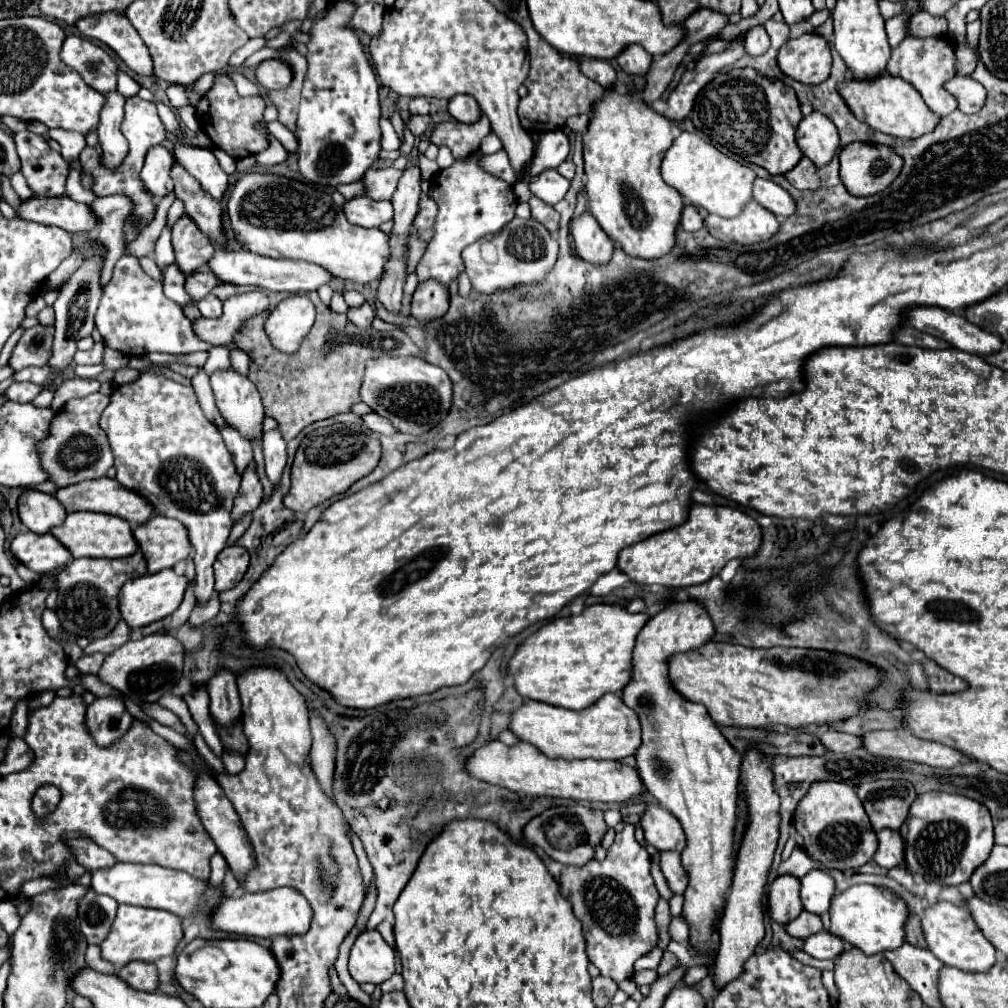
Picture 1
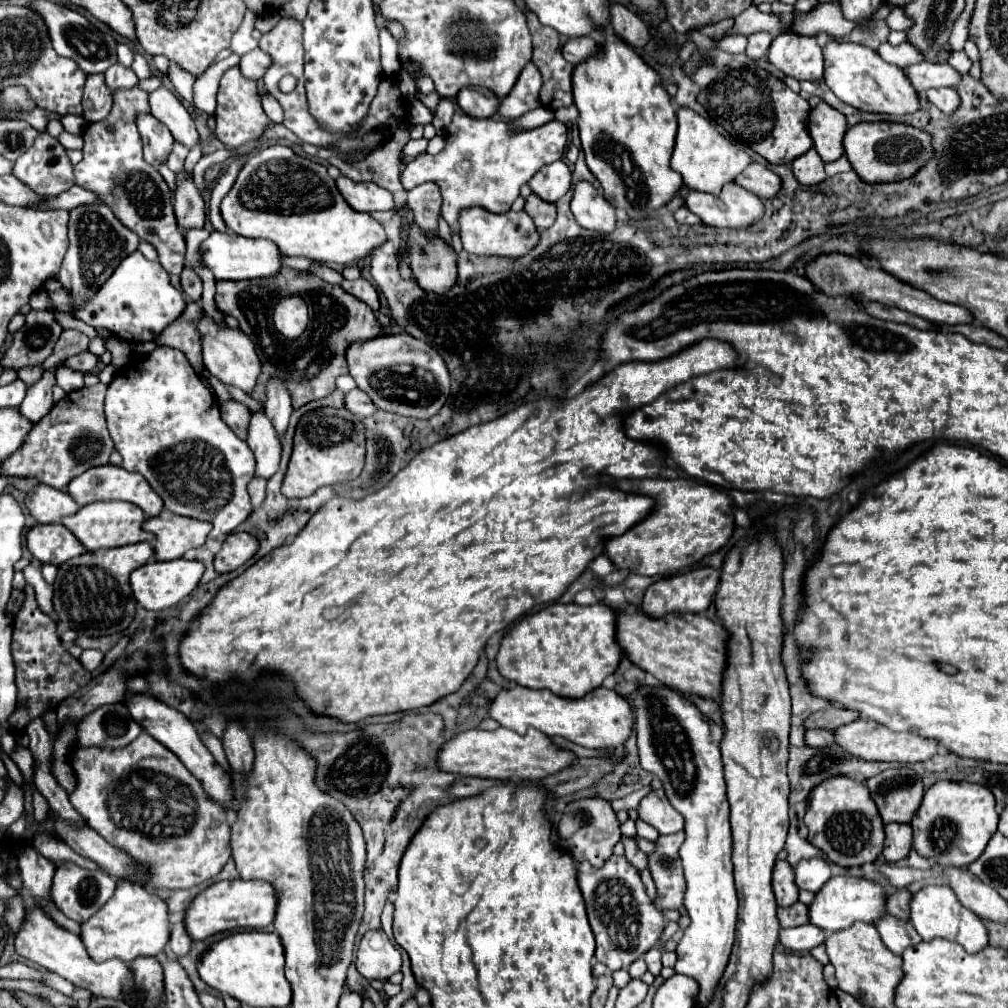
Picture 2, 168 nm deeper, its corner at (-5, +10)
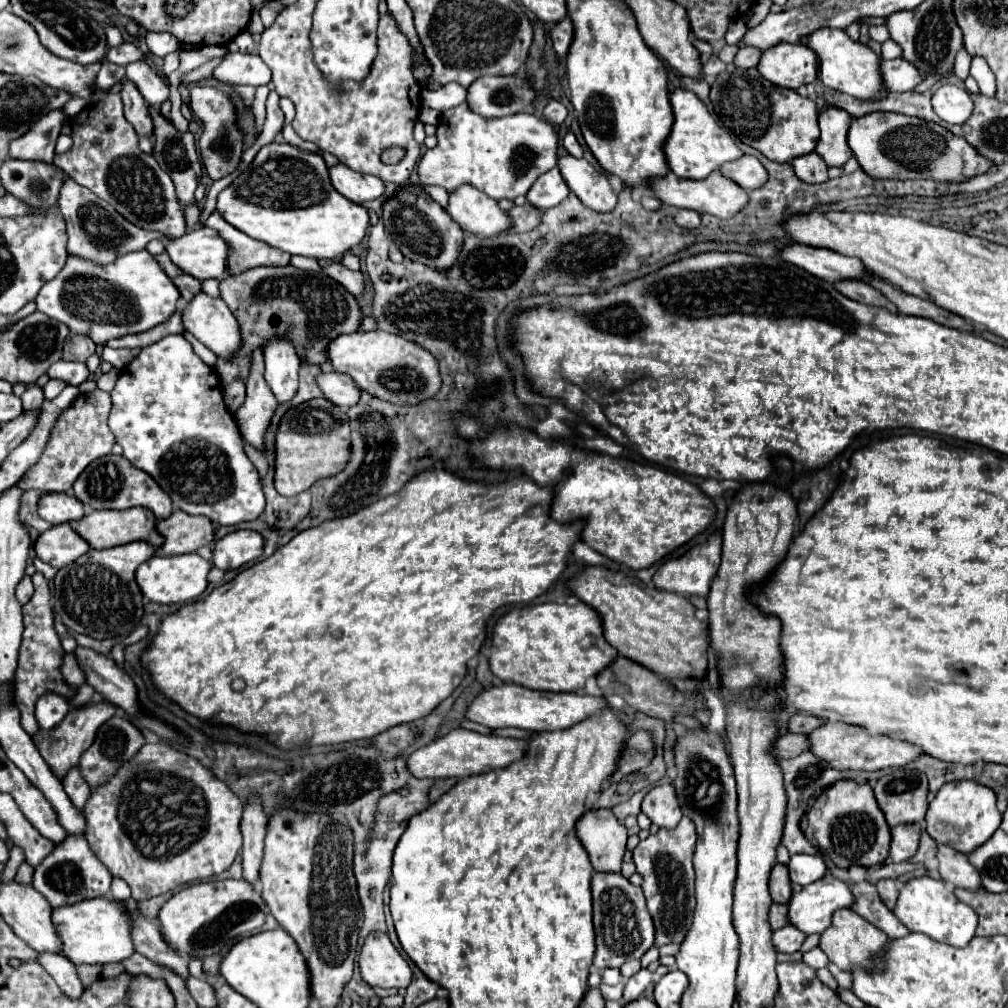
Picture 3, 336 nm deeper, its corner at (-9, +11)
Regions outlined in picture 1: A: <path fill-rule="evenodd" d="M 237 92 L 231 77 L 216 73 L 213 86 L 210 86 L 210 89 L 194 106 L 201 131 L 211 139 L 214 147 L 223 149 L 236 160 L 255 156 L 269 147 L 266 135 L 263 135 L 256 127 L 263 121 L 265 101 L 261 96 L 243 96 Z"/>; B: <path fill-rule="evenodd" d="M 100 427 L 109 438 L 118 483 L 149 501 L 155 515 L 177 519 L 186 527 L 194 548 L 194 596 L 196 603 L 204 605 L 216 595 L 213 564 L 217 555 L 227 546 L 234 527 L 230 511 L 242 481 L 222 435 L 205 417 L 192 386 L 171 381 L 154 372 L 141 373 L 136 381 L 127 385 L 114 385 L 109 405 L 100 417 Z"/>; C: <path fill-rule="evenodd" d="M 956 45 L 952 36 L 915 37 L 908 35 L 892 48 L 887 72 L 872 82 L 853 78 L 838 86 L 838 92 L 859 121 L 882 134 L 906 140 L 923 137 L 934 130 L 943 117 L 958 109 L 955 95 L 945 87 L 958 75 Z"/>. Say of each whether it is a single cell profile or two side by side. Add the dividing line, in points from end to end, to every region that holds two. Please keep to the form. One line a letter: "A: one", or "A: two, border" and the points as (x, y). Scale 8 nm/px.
A: one
B: one
C: two, border (888, 74), (898, 76), (908, 82), (921, 95), (922, 100), (938, 116), (942, 117)

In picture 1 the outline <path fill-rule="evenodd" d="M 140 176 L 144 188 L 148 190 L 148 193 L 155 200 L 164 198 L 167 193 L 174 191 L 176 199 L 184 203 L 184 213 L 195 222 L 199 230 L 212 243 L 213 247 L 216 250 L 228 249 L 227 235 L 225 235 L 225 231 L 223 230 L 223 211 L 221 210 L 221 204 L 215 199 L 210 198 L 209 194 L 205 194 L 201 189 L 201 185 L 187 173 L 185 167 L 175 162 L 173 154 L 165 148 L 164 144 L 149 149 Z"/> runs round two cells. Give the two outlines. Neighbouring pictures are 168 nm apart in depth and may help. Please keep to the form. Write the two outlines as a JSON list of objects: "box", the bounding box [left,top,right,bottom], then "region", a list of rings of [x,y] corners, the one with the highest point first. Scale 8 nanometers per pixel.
[{"box":[140,144,174,199],"region":[[[164,144],[149,149],[140,176],[144,188],[153,199],[164,198],[167,193],[174,191],[173,180],[170,178],[170,167],[174,161],[173,154]]]},{"box":[170,161,227,250],"region":[[[174,161],[170,167],[176,199],[184,203],[184,213],[195,222],[216,250],[227,250],[227,235],[223,230],[221,204],[201,189],[185,167]]]}]

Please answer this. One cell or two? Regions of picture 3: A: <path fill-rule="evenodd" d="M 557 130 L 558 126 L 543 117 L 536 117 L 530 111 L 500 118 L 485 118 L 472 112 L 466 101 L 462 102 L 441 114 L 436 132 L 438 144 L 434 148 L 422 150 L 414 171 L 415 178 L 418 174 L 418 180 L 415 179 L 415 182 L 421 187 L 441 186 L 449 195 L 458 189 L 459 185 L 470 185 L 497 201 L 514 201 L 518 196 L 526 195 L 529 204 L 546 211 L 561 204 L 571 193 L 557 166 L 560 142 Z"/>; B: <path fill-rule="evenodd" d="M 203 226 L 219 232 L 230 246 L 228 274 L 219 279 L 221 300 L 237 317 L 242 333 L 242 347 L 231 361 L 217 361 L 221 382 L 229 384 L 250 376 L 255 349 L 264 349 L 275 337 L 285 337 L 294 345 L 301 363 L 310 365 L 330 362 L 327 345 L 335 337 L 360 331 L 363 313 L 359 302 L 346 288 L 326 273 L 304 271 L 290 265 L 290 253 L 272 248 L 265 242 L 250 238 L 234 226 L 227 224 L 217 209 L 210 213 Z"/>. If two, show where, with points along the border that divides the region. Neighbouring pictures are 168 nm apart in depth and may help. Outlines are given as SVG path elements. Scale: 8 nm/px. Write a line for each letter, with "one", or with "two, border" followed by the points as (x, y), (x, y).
A: two, border (556, 166), (544, 171), (524, 194)
B: two, border (289, 265), (256, 265), (237, 274), (228, 274)

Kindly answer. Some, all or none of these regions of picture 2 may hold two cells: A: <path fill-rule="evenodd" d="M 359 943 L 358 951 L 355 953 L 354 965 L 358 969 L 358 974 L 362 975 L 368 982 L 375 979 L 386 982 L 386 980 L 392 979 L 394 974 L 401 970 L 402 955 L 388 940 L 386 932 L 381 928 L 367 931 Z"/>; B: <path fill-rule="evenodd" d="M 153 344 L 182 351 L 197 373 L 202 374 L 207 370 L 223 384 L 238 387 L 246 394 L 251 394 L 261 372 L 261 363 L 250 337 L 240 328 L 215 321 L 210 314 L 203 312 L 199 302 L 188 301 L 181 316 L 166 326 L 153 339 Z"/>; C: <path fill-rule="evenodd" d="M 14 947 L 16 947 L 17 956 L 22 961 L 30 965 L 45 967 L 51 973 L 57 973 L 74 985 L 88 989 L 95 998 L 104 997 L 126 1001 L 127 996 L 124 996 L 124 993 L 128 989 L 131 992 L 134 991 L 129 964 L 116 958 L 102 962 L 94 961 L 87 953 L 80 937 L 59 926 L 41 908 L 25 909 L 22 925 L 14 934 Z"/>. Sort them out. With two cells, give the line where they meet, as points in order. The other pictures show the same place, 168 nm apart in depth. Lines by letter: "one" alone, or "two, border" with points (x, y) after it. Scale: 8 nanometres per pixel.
A: one
B: two, border (203, 312), (197, 320), (196, 328), (199, 336), (200, 356), (206, 369)
C: one

